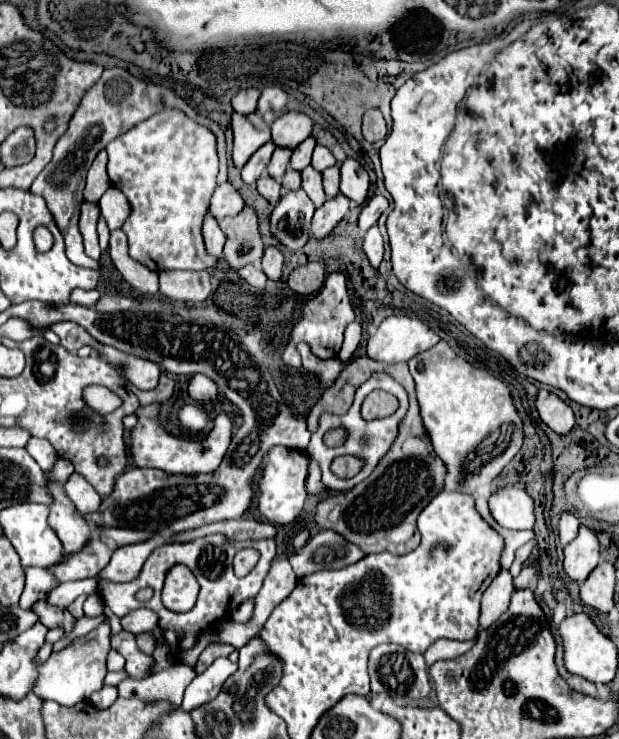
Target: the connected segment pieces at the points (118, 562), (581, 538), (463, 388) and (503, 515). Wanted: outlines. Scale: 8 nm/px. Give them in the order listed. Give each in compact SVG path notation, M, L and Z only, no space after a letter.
M155 535L149 541L143 543L135 543L135 545L127 545L127 547L119 547L119 551L115 551L115 555L111 557L109 565L99 573L101 579L107 581L115 581L115 583L123 583L123 581L131 581L139 575L145 559L149 557L149 553L167 543L169 537L163 535Z
M587 525L579 527L579 535L569 545L565 545L563 553L565 553L565 561L563 561L565 573L573 581L585 581L587 575L601 561L599 539L593 533L593 529L589 529Z
M439 341L429 351L415 355L415 359L409 361L409 371L417 385L417 399L419 399L425 429L431 437L435 453L447 465L445 489L447 491L457 489L463 493L471 493L479 485L493 481L503 471L503 467L509 465L513 457L521 451L523 439L525 439L523 421L515 409L509 387L501 379L491 375L489 371L477 369L471 363L467 363L445 341Z
M499 489L489 497L493 519L505 529L533 529L535 527L535 501L521 489Z

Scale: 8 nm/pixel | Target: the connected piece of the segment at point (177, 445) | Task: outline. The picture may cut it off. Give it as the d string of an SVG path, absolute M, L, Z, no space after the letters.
M151 403L135 411L137 425L131 429L131 445L129 445L131 447L129 455L135 467L161 469L167 475L195 475L195 473L213 473L215 467L221 465L223 455L231 441L231 419L225 413L219 413L215 417L209 435L199 440L181 439L167 433L159 421L159 413L161 413L161 403Z

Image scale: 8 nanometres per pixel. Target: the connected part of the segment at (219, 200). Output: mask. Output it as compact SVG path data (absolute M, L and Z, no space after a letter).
M225 181L225 183L217 185L217 189L211 197L209 211L213 217L217 217L217 221L221 221L227 215L237 215L243 209L243 205L245 205L245 201L243 201L241 193L229 181Z

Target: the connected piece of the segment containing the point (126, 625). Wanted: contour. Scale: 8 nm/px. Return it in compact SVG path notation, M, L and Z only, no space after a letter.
M135 609L131 613L127 613L125 617L121 617L121 625L125 631L139 635L139 633L147 633L153 627L157 627L157 615L151 609Z

